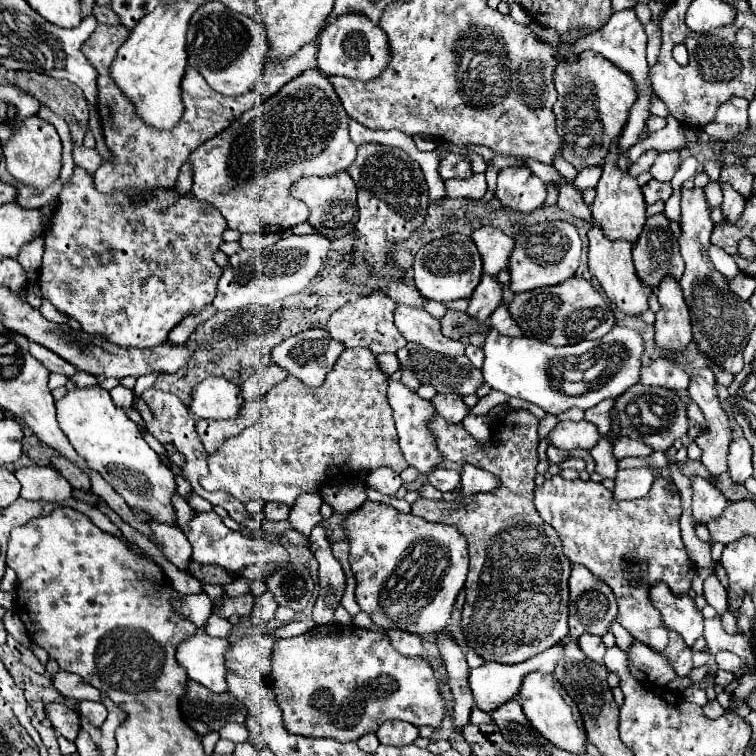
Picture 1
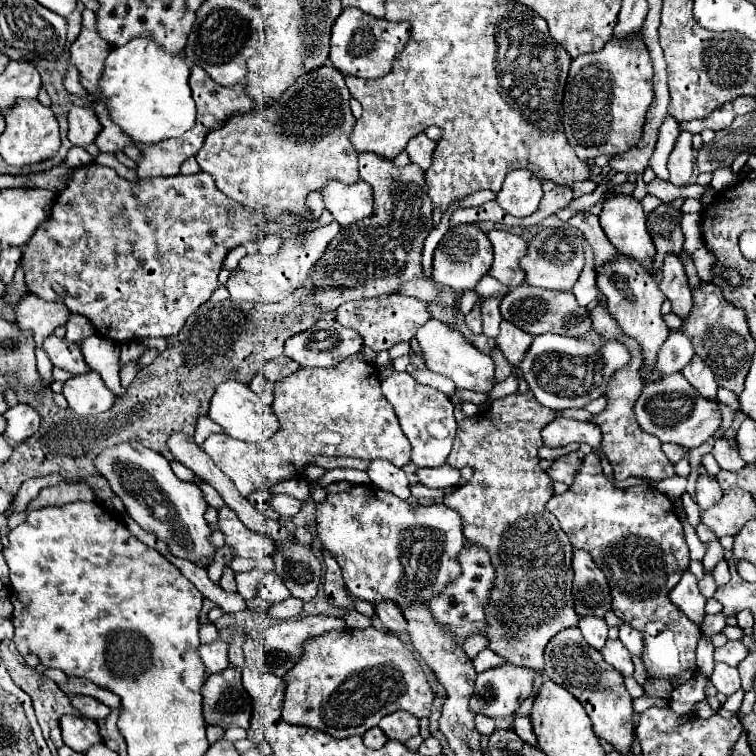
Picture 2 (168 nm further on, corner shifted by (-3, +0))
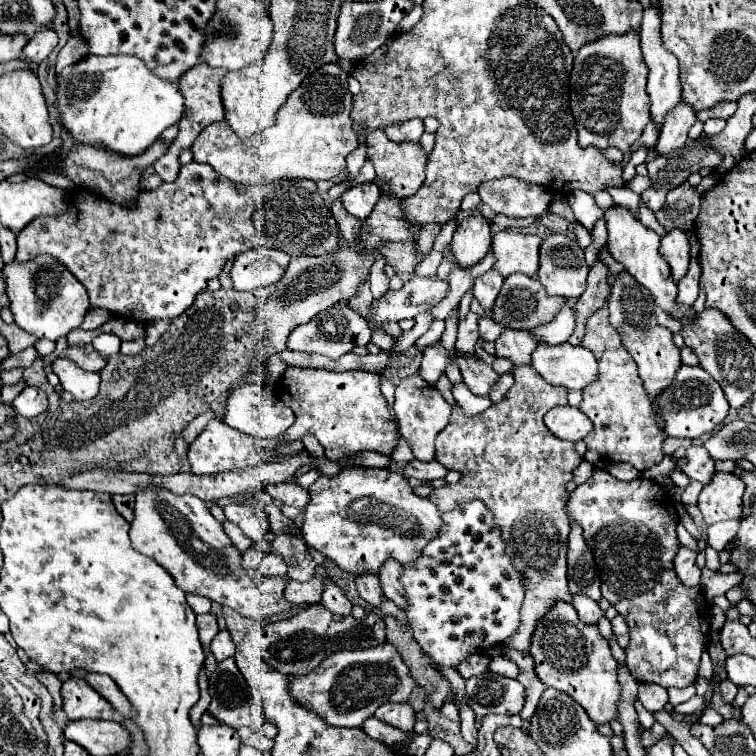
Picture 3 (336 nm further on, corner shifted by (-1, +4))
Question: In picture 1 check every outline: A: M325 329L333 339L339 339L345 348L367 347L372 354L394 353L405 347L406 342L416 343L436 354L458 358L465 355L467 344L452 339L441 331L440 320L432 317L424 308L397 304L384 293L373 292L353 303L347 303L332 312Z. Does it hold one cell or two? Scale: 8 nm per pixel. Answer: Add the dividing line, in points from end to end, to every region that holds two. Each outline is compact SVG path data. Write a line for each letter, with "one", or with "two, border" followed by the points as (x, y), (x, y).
A: two, border (397, 304), (394, 311), (394, 324), (406, 341)

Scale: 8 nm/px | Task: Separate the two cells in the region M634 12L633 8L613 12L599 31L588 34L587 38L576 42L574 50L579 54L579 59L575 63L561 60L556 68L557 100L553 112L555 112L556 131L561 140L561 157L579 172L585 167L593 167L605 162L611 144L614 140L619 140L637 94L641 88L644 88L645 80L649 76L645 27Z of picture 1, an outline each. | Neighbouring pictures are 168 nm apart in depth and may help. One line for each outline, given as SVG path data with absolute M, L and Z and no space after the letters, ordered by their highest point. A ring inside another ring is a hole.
M633 8L613 12L613 15L608 18L607 23L599 31L596 31L595 34L588 34L587 38L576 42L574 50L577 54L591 50L609 59L611 63L628 73L634 79L638 93L641 91L641 88L644 88L645 80L649 76L649 65L646 61L647 36L644 31L645 27L634 12Z
M586 50L579 54L575 63L566 60L559 62L555 72L555 89L557 100L553 112L556 131L561 140L561 157L579 172L585 167L603 164L611 144L614 140L619 140L625 123L628 122L630 109L637 99L636 82L600 53Z

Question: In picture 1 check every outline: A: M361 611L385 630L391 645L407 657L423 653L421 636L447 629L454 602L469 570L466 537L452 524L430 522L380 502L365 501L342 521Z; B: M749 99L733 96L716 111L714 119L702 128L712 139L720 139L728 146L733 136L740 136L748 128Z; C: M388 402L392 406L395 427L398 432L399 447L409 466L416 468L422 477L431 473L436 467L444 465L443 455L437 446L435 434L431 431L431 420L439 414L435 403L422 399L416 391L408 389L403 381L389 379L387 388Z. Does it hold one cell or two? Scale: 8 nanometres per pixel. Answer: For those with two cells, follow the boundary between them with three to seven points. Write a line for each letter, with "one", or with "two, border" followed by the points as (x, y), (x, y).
A: two, border (384, 629), (402, 628), (420, 636)
B: one
C: one

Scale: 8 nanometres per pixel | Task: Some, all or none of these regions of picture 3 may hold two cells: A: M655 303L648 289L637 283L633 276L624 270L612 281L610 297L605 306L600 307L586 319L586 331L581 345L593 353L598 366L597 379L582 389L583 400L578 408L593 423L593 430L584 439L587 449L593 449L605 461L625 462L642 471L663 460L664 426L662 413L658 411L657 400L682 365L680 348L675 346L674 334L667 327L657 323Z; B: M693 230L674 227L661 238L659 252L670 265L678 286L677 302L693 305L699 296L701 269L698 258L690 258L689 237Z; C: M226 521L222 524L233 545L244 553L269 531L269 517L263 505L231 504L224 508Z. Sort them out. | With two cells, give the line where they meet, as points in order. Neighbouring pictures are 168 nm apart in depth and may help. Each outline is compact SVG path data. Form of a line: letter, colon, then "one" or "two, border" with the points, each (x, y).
A: two, border (607, 303), (608, 321), (636, 365), (645, 396), (650, 403), (653, 420), (663, 430)
B: two, border (690, 258), (683, 278), (676, 282)
C: two, border (226, 519), (234, 523), (253, 543)

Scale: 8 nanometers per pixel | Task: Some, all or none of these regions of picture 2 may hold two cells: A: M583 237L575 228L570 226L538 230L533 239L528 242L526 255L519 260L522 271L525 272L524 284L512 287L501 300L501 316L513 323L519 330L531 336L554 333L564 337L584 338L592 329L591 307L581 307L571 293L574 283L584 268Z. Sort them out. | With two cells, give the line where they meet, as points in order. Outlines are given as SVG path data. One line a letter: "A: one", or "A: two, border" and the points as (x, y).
A: two, border (524, 284), (547, 289), (570, 291)

